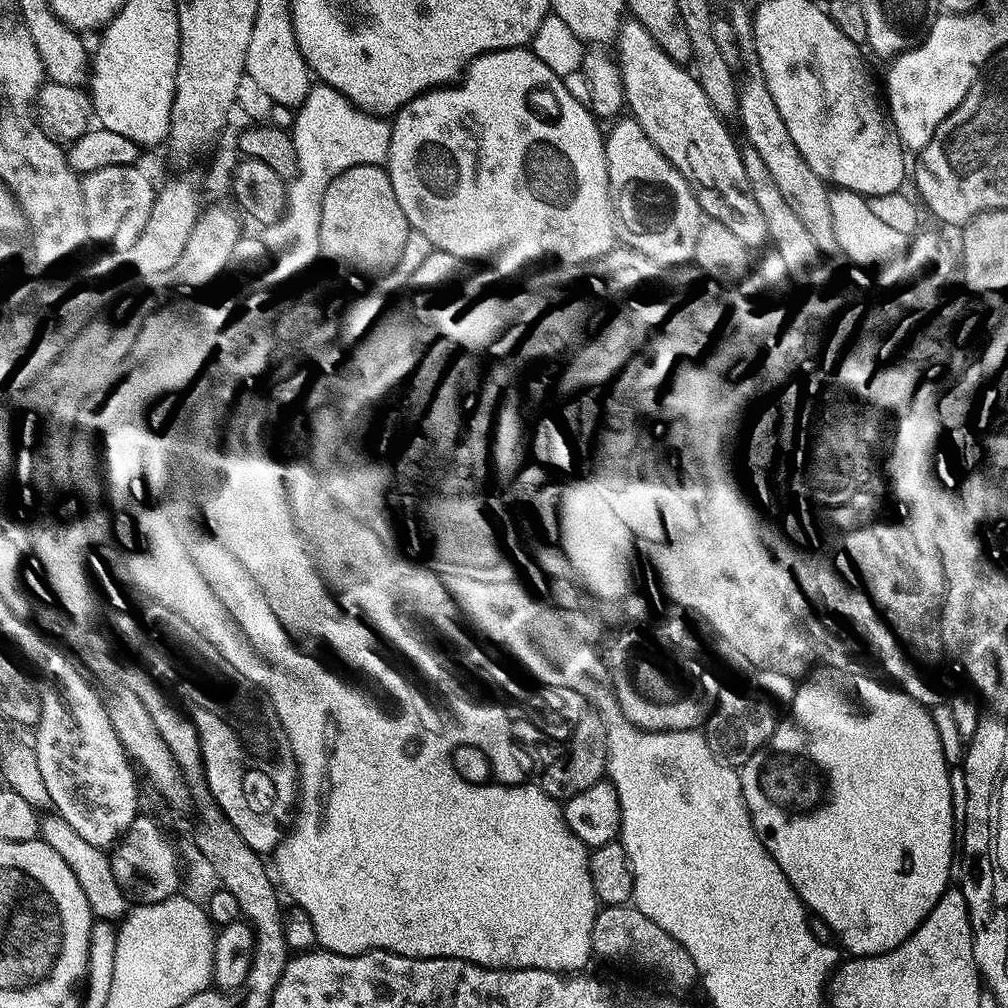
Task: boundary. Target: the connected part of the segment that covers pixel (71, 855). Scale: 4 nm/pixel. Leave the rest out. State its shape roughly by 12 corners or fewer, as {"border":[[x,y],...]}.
{"border":[[61,816],[40,821],[39,839],[70,866],[93,917],[119,921],[130,900],[109,853]]}

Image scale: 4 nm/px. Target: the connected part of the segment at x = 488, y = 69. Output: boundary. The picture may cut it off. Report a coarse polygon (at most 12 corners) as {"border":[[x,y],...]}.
{"border":[[527,47],[391,121],[409,229],[507,278],[617,247],[605,133]]}

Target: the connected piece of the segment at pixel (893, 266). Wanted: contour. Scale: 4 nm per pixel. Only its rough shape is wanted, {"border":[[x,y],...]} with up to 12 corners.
{"border":[[829,191],[831,235],[885,289],[909,275],[909,237],[867,199]]}

